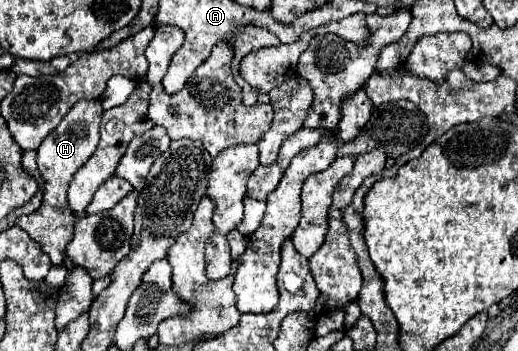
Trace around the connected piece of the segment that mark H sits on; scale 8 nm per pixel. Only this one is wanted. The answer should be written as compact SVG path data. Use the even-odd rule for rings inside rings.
M77 102L63 122L45 138L45 142L37 150L37 166L45 180L43 186L43 204L29 216L17 218L17 226L23 228L51 258L53 266L65 264L65 246L73 238L73 228L77 224L77 216L69 208L67 188L73 180L75 172L91 158L99 144L99 122L101 122L101 102Z

